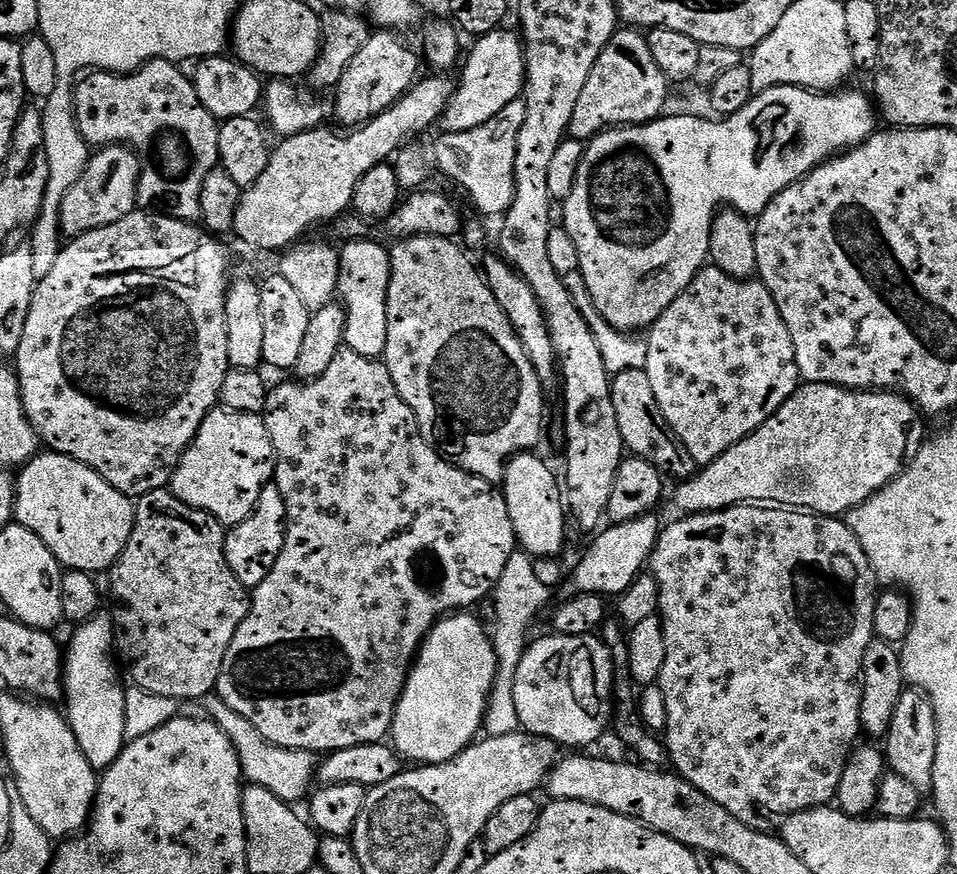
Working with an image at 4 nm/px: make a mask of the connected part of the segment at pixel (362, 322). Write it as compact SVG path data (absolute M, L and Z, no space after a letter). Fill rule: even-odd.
M372 238L349 240L339 249L340 287L339 303L346 310L344 343L358 354L373 358L383 357L386 350L386 306L392 273L392 257L387 247L375 244Z

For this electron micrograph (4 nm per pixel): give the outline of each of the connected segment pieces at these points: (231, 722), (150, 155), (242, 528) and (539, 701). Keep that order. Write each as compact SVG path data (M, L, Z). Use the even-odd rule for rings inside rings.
M219 694L207 697L203 701L202 707L204 707L203 715L211 718L224 731L226 738L230 738L240 759L240 771L243 779L251 787L270 790L270 794L274 794L285 804L293 806L299 805L299 800L304 795L307 797L313 791L312 782L314 784L317 779L317 753L306 750L290 750L282 746L274 746L274 742L266 742L266 738L262 738L259 730L254 730L251 722L246 722L246 718L242 718L242 714L230 710L230 706L226 706L226 702L222 702Z
M149 60L143 68L137 68L135 72L127 74L93 71L85 75L74 88L76 125L84 133L85 142L93 149L122 144L140 157L138 200L141 205L151 206L157 213L173 216L176 220L196 222L200 220L202 188L206 176L220 163L220 124L212 117L210 110L206 110L206 106L198 102L198 94L191 79L187 75L183 76L176 68L179 67L167 60Z
M270 482L258 494L258 502L254 510L240 524L231 525L224 537L224 553L226 562L242 582L242 586L254 590L274 570L274 562L278 562L278 554L282 554L282 546L286 542L288 515L286 514L286 498L282 498L282 490L274 482Z
M548 634L545 640L534 639L518 666L514 682L514 704L520 719L520 728L527 735L553 740L557 746L569 744L580 750L583 744L592 744L613 723L613 674L611 650L596 634L587 636L557 636Z

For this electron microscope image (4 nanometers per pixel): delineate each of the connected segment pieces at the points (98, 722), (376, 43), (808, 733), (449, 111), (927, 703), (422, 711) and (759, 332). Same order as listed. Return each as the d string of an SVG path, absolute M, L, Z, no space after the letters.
M101 610L90 620L84 621L75 629L72 641L66 644L64 657L64 695L68 700L66 719L72 728L72 733L78 738L78 746L82 754L90 762L90 766L97 770L106 770L120 756L120 751L125 746L126 734L126 684L120 681L116 673L118 656L114 651L116 647L116 629L107 611Z
M380 30L369 35L366 46L358 50L354 62L350 62L346 74L342 74L342 82L334 89L334 116L345 124L345 129L351 130L367 124L375 116L382 115L391 104L396 103L413 84L417 83L416 71L419 70L420 64L422 68L421 57L417 53L416 57L396 36L399 35L392 30Z
M754 503L735 504L721 512L698 512L676 519L680 520L661 531L650 561L650 574L660 587L659 615L664 621L666 634L666 666L662 666L658 681L658 690L666 702L662 740L676 775L702 790L706 798L718 802L722 810L730 810L738 822L746 822L746 826L767 832L773 827L775 816L793 816L811 808L823 808L835 801L848 758L862 736L862 658L866 658L866 646L870 646L874 639L878 581L866 558L866 550L862 550L862 542L858 542L843 519L834 516L818 516L815 512L787 506Z
M504 31L491 32L489 36L481 36L473 43L476 45L473 46L468 61L466 61L467 56L463 61L464 73L460 76L460 84L458 80L450 102L438 121L439 127L444 127L445 133L462 134L466 130L474 130L474 126L482 126L482 122L490 122L494 114L502 114L502 110L506 110L510 102L521 99L524 91L524 46L521 37L515 31L514 33Z
M905 690L902 698L898 698L898 706L894 706L894 718L888 727L888 735L882 744L886 764L910 786L919 788L921 793L932 791L934 782L934 766L938 754L938 722L934 714L931 700L919 690Z
M449 614L433 626L432 633L421 644L396 704L390 733L391 743L405 761L412 760L408 762L420 766L445 764L481 735L488 699L499 670L499 658L496 657L492 637L484 631L485 625L475 615Z
M705 266L696 273L696 277L684 287L682 294L678 294L678 298L674 298L674 302L670 302L670 306L666 306L666 310L662 310L659 318L651 328L647 329L646 339L648 353L643 370L650 378L654 398L658 398L658 406L662 406L662 414L666 422L670 422L670 430L678 434L682 446L690 450L690 458L694 458L698 466L712 464L719 456L726 454L730 446L742 442L742 438L761 428L795 394L801 383L800 371L794 358L794 342L790 342L790 330L786 330L786 322L782 322L782 314L778 314L778 306L774 306L774 298L770 298L770 290L766 290L766 286L761 284L759 279L739 280L714 266Z

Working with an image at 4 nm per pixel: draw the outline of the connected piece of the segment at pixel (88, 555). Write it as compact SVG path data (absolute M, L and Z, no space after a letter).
M44 450L19 469L14 520L26 530L38 534L50 554L54 554L56 561L65 569L101 574L100 572L107 573L122 554L122 550L126 550L126 542L130 542L130 534L136 521L136 509L129 497L114 490L114 486L110 486L106 478L90 470L90 466L69 456Z

